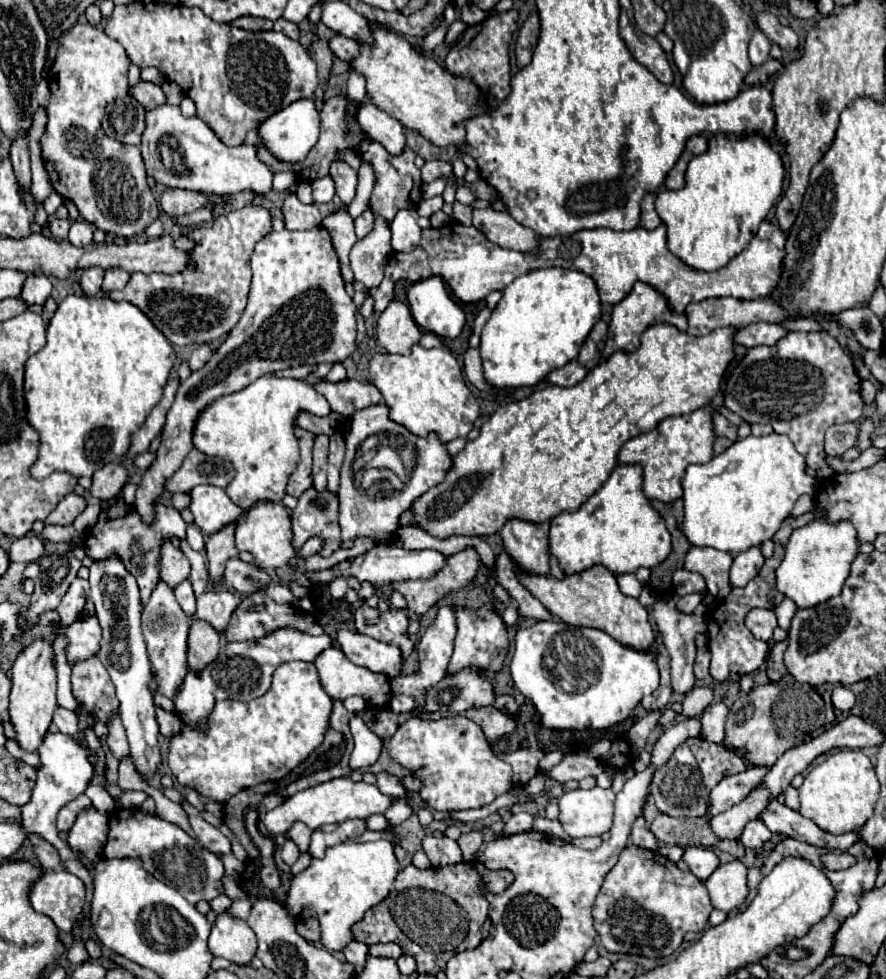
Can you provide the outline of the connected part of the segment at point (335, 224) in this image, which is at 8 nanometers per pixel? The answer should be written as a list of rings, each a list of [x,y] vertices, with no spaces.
[[[337,211],[323,219],[323,227],[329,231],[329,235],[333,239],[333,247],[339,255],[343,281],[353,283],[353,271],[349,267],[349,251],[357,241],[355,231],[353,231],[353,219],[347,215],[347,211]]]

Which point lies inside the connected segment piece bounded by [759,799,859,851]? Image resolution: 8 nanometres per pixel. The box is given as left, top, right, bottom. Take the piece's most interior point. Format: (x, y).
(779, 819)

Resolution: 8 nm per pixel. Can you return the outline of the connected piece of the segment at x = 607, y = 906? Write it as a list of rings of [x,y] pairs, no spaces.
[[[629,845],[623,849],[617,865],[607,873],[607,879],[593,905],[595,929],[607,951],[635,953],[635,955],[645,955],[651,959],[669,957],[683,943],[683,937],[687,932],[703,931],[712,911],[713,905],[709,901],[709,893],[705,885],[691,871],[681,871],[667,857],[655,851],[635,847],[635,845]]]

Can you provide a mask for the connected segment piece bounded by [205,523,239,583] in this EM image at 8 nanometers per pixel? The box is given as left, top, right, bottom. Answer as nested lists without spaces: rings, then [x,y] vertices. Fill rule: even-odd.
[[[229,523],[217,533],[209,535],[205,539],[205,549],[207,549],[207,559],[209,559],[209,577],[217,583],[225,571],[225,563],[231,557],[239,555],[235,547],[235,525]]]

